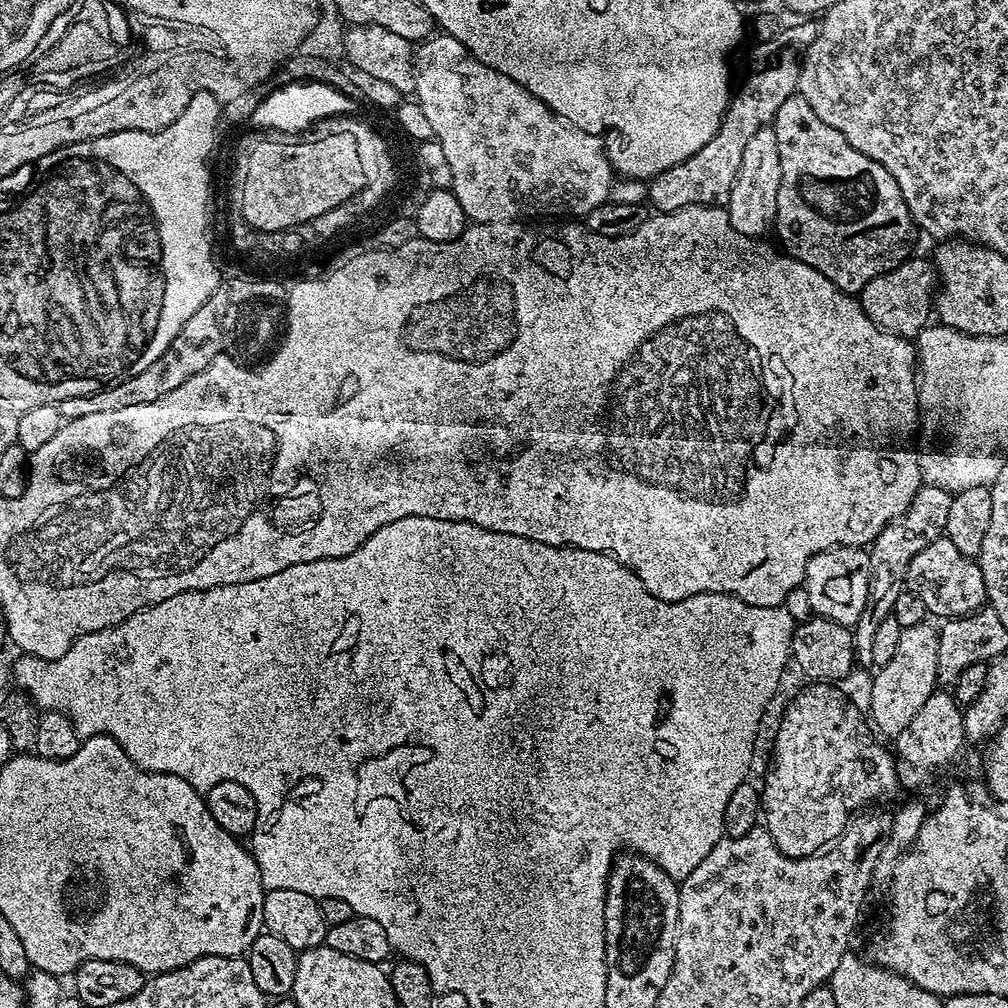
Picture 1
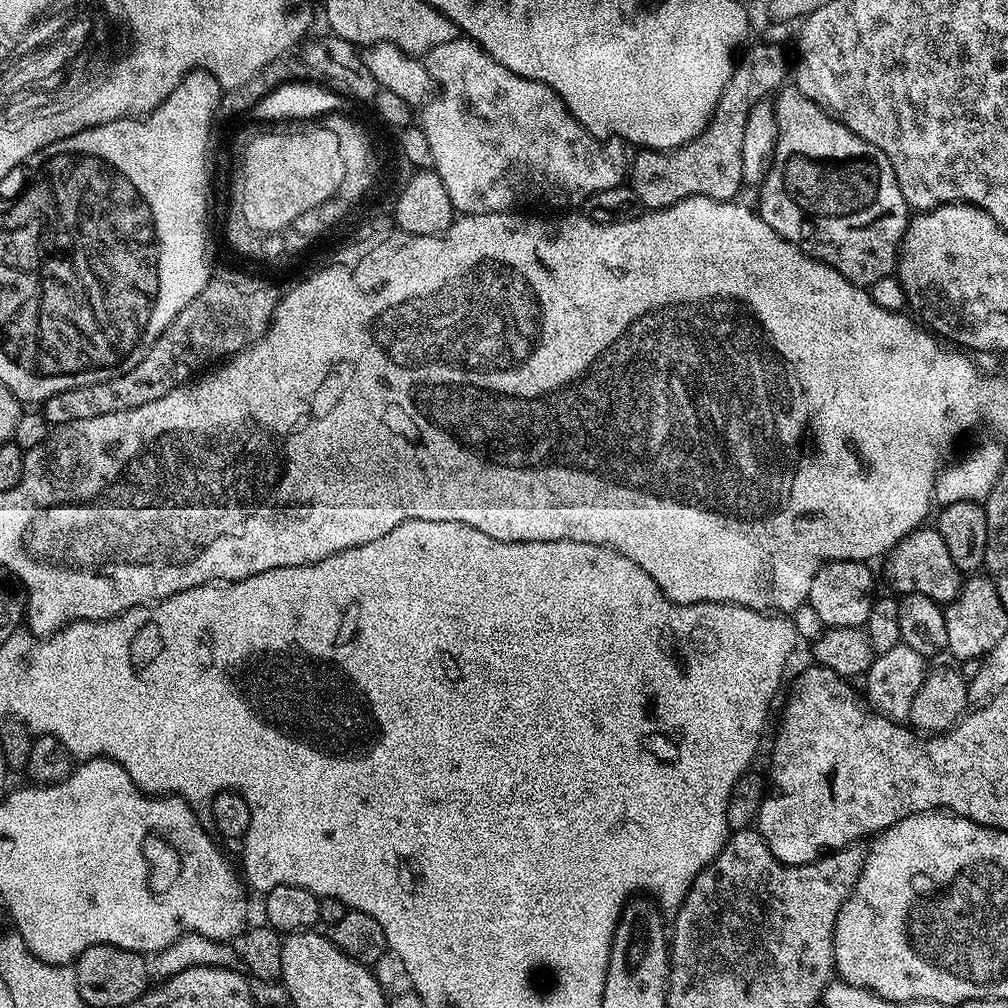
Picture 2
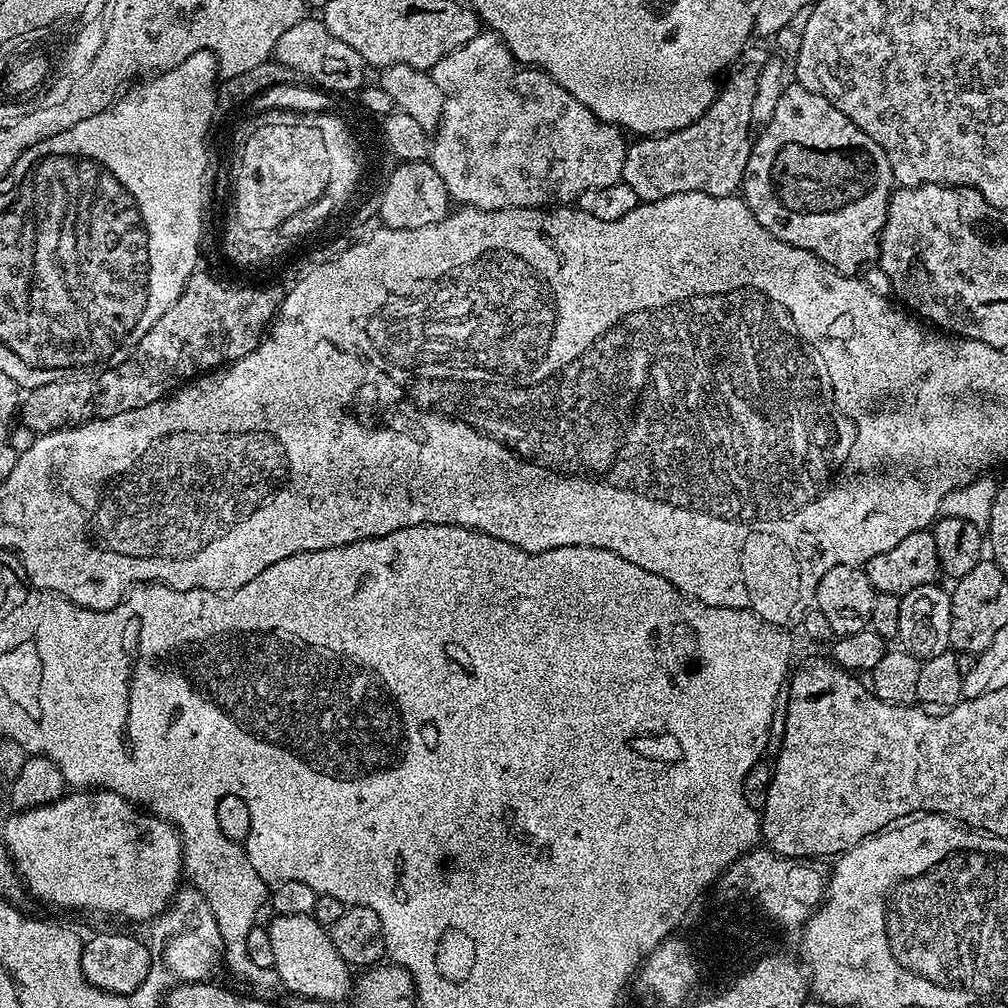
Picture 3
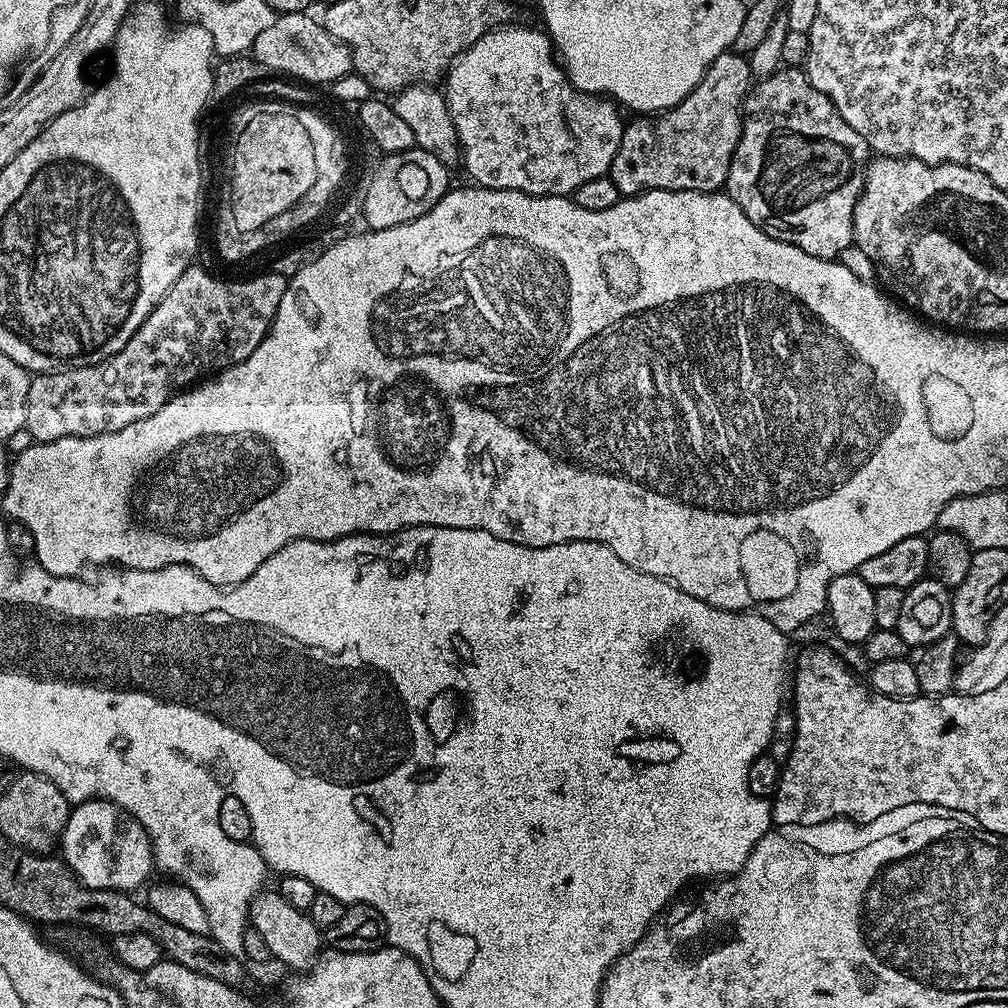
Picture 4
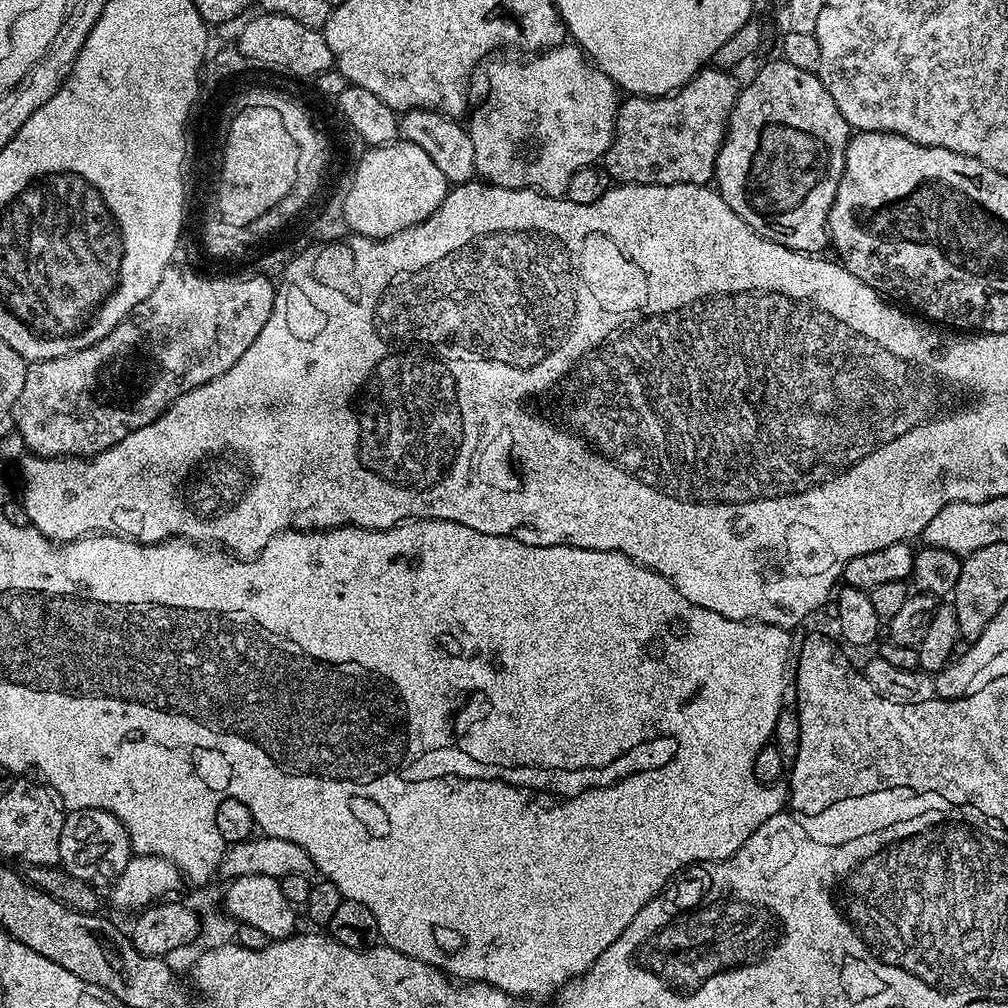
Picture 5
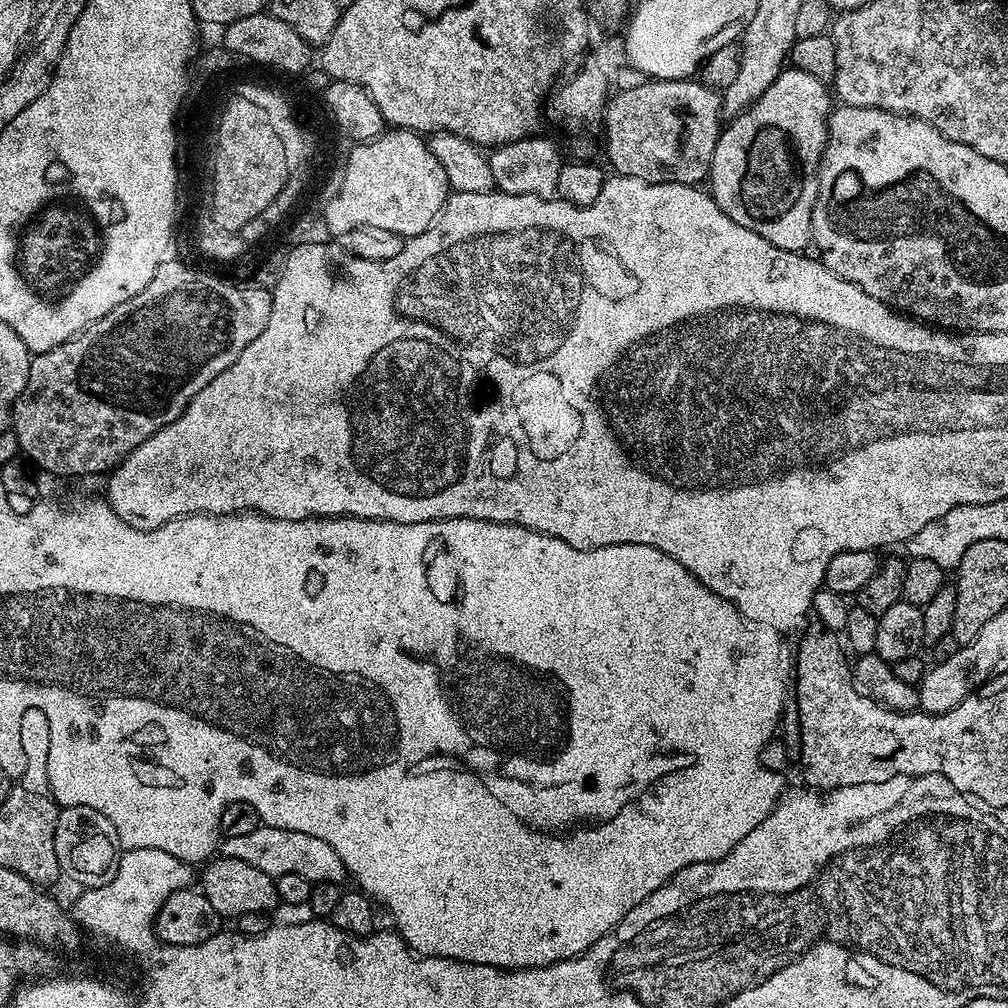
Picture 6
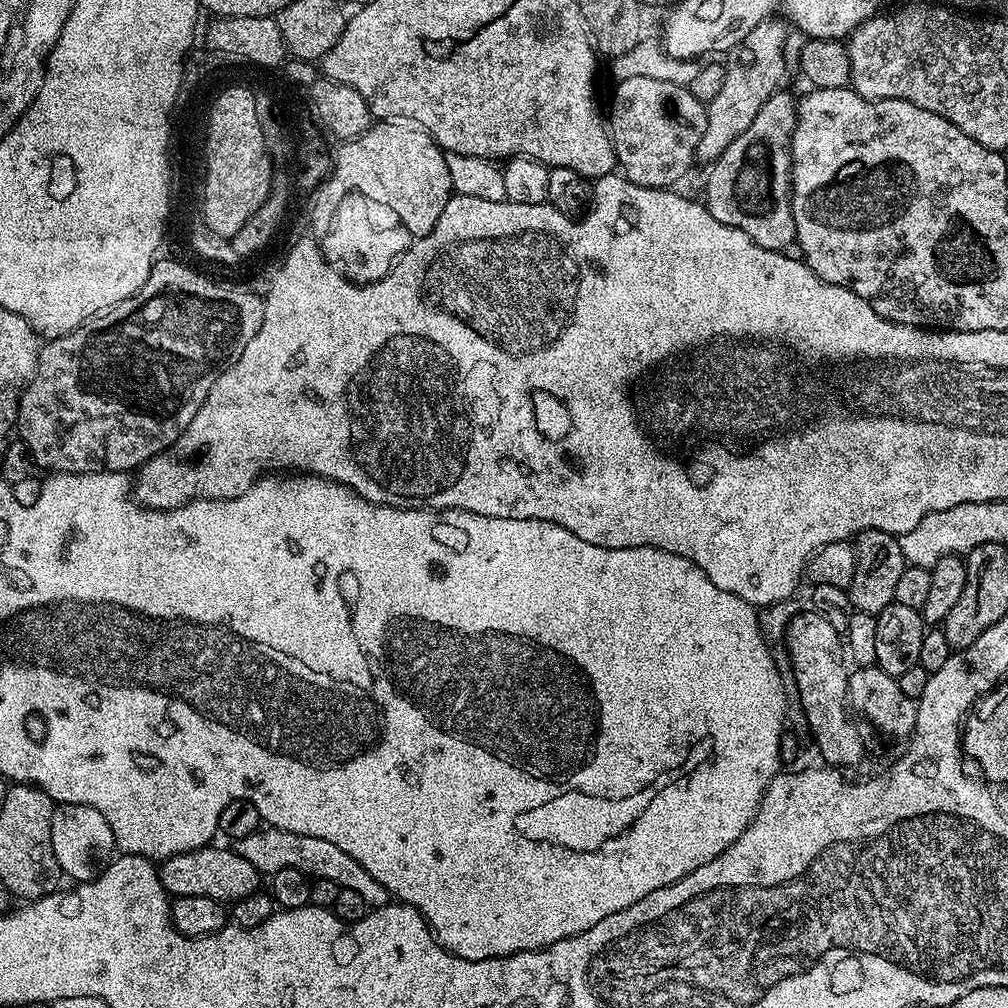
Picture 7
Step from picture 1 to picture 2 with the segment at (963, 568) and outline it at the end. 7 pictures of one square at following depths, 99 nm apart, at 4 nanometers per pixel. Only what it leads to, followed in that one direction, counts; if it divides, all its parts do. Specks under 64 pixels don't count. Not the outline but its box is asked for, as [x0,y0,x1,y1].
[884,526,962,606]

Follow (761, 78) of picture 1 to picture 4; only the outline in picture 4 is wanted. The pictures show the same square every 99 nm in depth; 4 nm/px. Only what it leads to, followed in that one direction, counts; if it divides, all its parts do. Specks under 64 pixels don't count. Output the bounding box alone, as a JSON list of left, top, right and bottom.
[610,50,753,197]

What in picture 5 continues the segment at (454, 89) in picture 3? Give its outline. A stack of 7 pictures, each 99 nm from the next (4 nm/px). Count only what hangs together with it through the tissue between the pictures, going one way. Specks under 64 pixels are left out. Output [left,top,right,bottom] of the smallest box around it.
[467,42,618,197]

